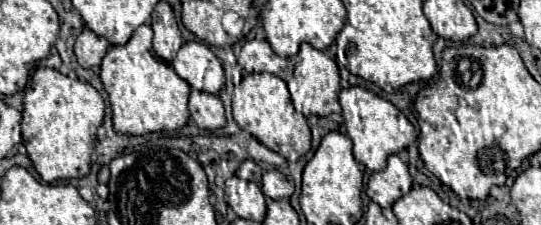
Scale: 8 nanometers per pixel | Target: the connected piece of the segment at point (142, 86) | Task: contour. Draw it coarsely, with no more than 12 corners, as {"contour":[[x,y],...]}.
{"contour":[[151,25],[101,61],[113,127],[175,131],[189,83],[155,57]]}

